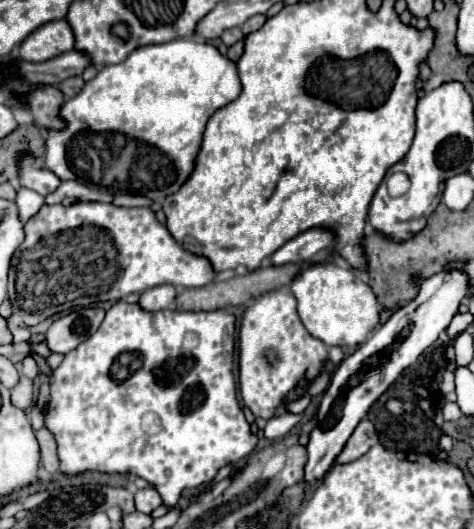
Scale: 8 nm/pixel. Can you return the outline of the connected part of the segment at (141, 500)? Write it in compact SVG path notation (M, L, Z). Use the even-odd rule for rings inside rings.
M146 487L146 489L138 489L136 491L136 509L142 513L152 513L158 505L162 505L160 495L156 493L154 487Z

